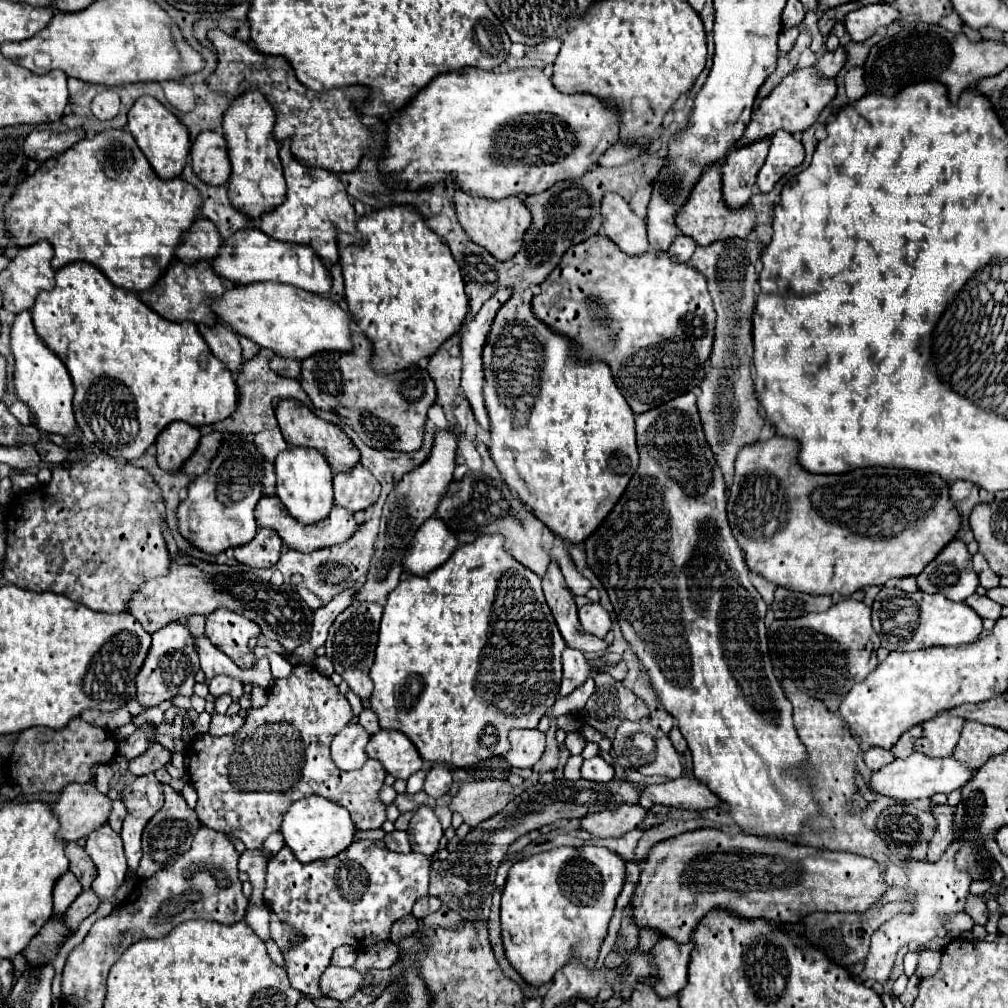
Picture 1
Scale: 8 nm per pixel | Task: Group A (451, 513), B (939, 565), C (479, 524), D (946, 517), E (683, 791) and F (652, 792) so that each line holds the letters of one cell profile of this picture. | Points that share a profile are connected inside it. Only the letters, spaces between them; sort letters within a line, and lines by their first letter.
A C
B
D
E F

